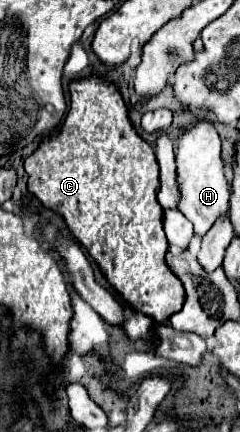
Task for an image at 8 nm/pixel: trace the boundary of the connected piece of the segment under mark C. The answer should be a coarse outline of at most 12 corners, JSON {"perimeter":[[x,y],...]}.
{"perimeter":[[71,80],[25,160],[131,308],[169,320],[159,166],[113,82]]}

